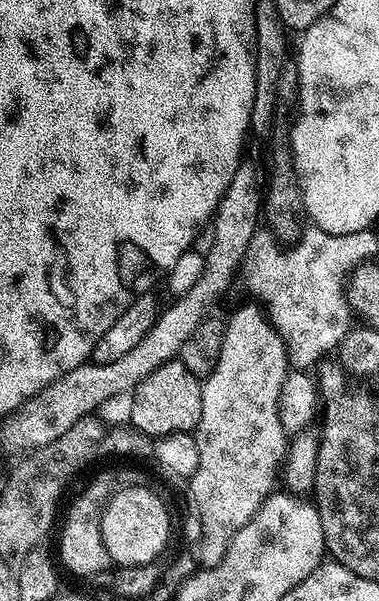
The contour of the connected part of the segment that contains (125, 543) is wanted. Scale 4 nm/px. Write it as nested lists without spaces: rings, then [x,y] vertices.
[[[133,484],[130,488],[118,487],[117,491],[110,496],[101,511],[101,533],[103,534],[103,546],[107,546],[107,554],[110,561],[117,566],[139,566],[149,564],[157,559],[155,550],[161,548],[163,538],[167,536],[167,528],[171,524],[169,508],[149,488],[141,484]]]

